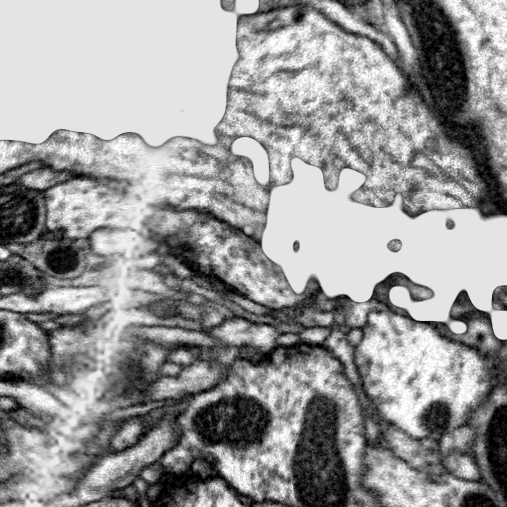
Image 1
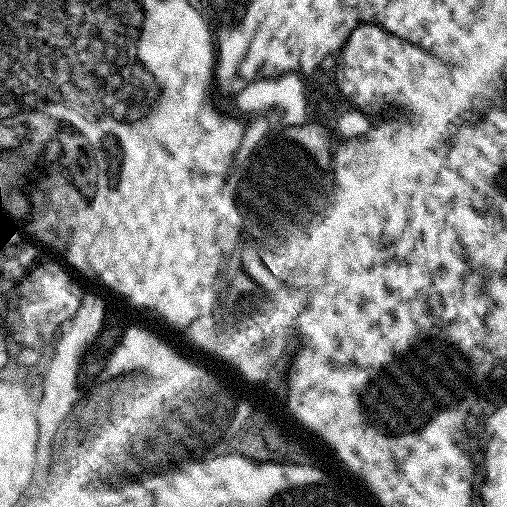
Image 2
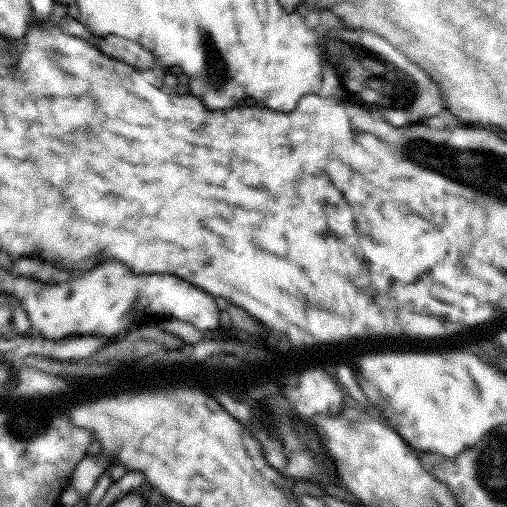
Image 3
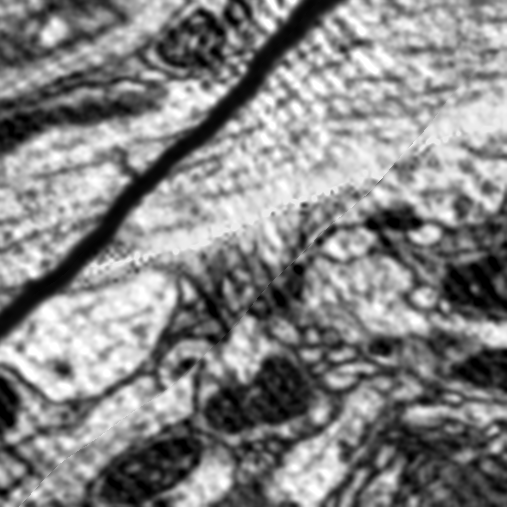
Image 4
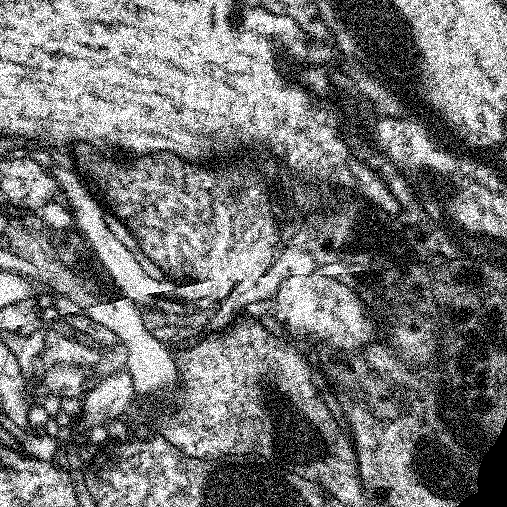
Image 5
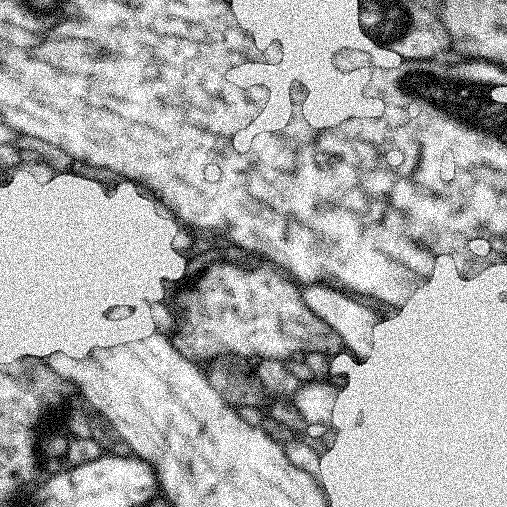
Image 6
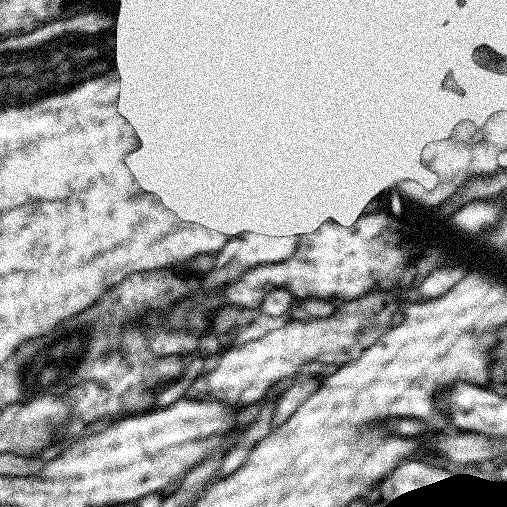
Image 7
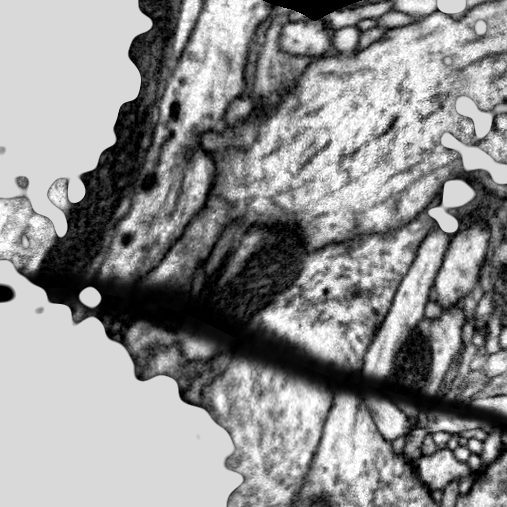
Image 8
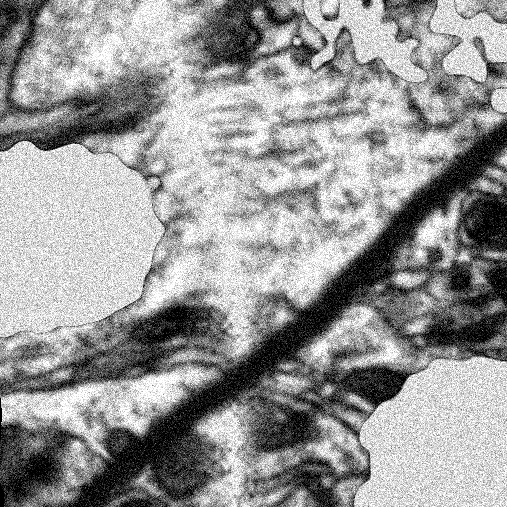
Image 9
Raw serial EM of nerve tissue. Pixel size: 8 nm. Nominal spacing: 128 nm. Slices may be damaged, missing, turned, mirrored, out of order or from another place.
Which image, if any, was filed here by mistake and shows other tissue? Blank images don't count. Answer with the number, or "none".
2

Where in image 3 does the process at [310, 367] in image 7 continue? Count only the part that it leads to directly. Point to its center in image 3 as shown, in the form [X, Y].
[242, 413]

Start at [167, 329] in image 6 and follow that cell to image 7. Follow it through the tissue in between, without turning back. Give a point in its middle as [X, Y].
[438, 284]

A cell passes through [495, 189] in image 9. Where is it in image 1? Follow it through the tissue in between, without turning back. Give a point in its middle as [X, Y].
[43, 179]

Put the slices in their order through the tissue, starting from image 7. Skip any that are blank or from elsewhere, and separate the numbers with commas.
7, 6, 3, 4, 9, 1, 5, 8

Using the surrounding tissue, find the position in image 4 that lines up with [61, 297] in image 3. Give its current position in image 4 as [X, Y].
[472, 179]

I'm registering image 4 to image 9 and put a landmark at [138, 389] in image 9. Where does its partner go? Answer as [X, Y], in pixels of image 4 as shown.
[81, 302]

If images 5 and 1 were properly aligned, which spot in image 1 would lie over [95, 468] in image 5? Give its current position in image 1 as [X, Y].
[157, 482]

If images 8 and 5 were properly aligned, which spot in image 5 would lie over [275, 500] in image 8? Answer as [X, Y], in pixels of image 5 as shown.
[246, 422]

